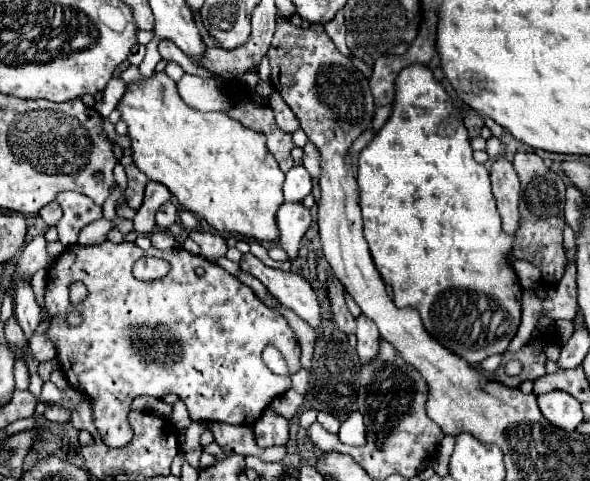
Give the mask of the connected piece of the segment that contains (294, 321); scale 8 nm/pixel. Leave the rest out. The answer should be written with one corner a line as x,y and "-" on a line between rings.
280,305
278,311
288,319
290,327
296,331
298,335
298,341
300,341
300,347
302,347
302,367
310,371
310,361
312,361
312,353
314,353
314,343
316,343
316,331
306,325
294,311
290,311
288,307

